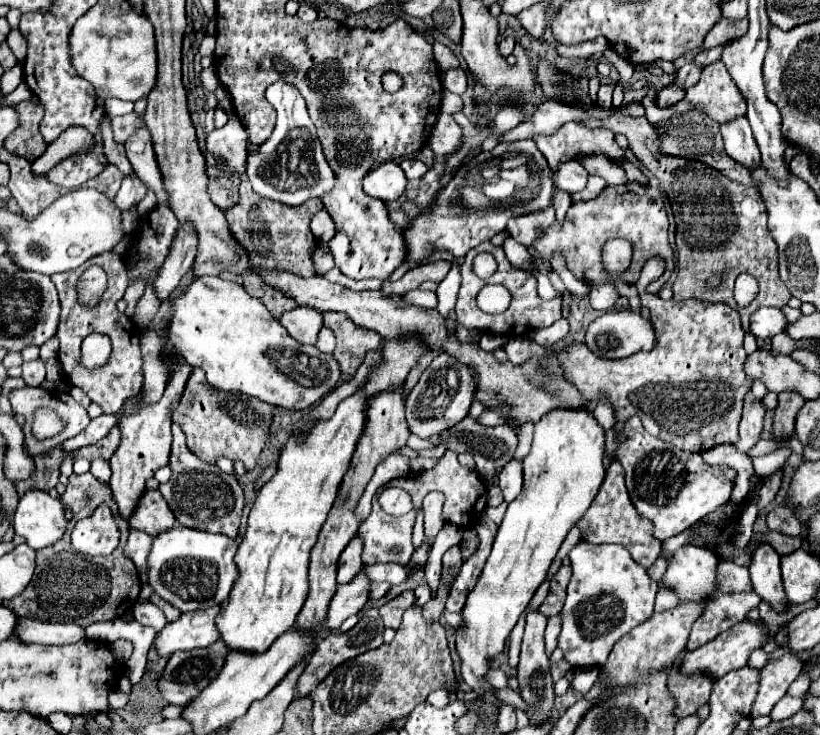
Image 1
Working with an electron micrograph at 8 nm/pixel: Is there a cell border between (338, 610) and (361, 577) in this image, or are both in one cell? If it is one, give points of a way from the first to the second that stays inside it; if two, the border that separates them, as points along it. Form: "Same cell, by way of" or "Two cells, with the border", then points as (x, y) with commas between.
Same cell, by way of (338, 605)

